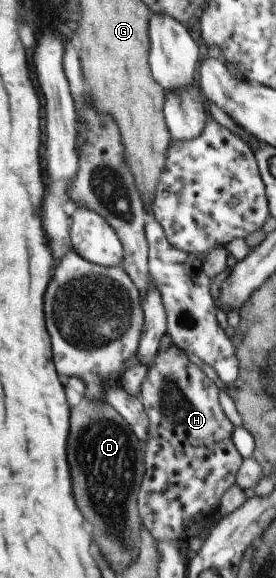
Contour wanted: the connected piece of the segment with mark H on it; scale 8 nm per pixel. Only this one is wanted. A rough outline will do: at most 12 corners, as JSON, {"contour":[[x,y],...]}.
{"contour":[[176,346],[148,417],[142,527],[177,540],[235,483],[217,387]]}

